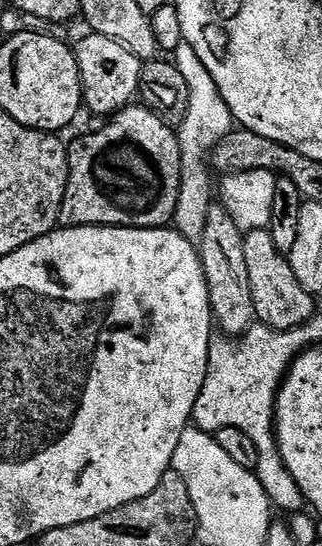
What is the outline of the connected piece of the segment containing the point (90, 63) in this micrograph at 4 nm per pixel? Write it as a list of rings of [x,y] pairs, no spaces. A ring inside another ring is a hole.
[[[87,33],[87,36],[74,44],[75,60],[79,66],[79,76],[83,86],[83,102],[86,110],[95,115],[110,117],[123,110],[139,95],[139,78],[143,72],[143,63],[125,45],[109,41],[109,37]]]

